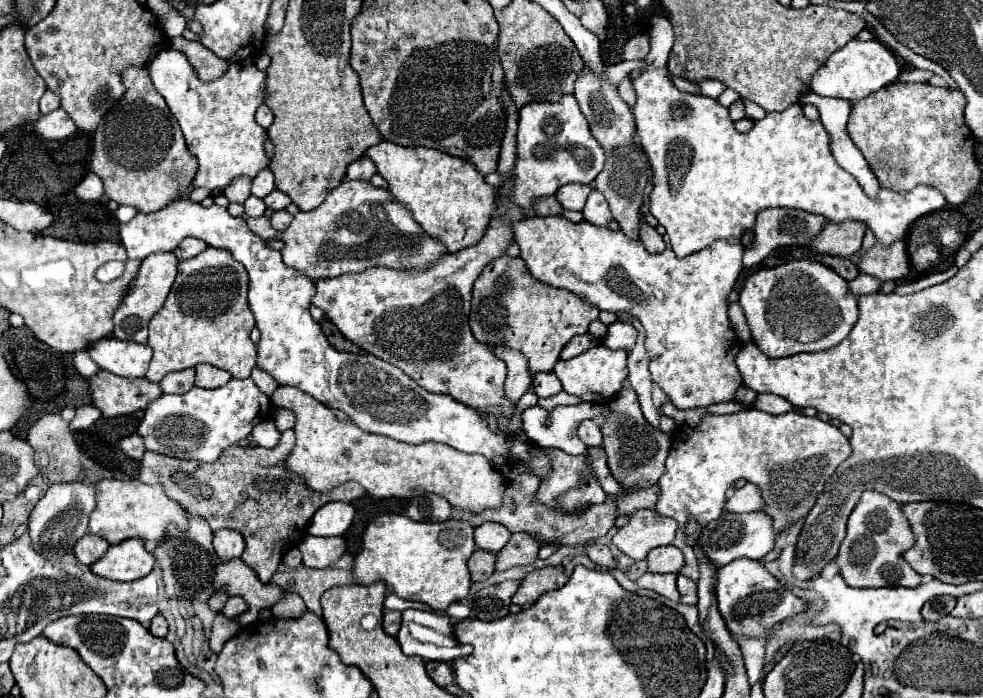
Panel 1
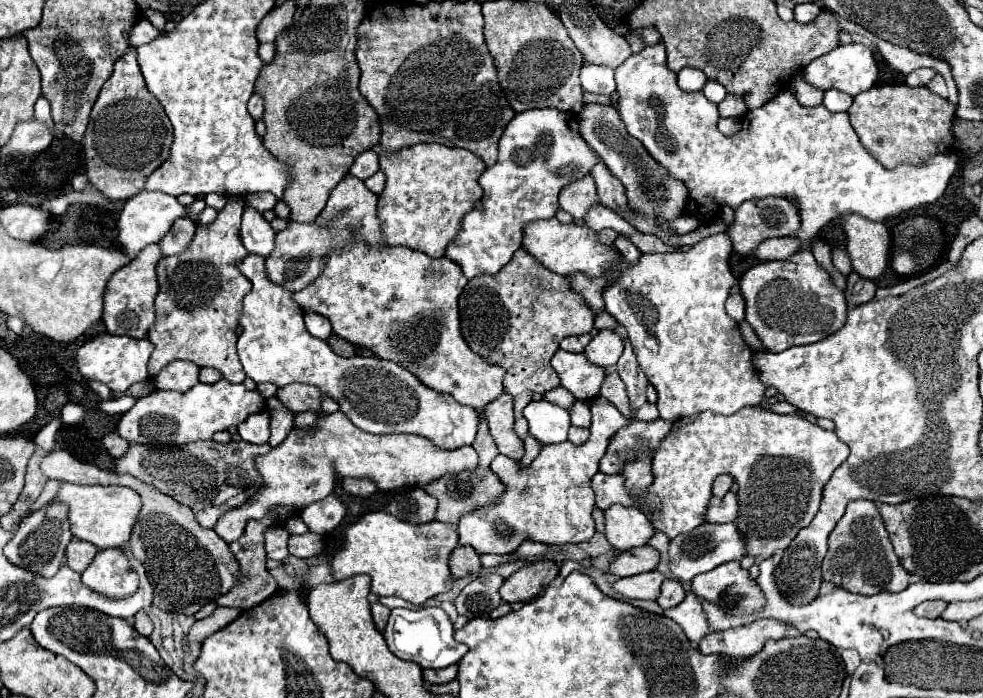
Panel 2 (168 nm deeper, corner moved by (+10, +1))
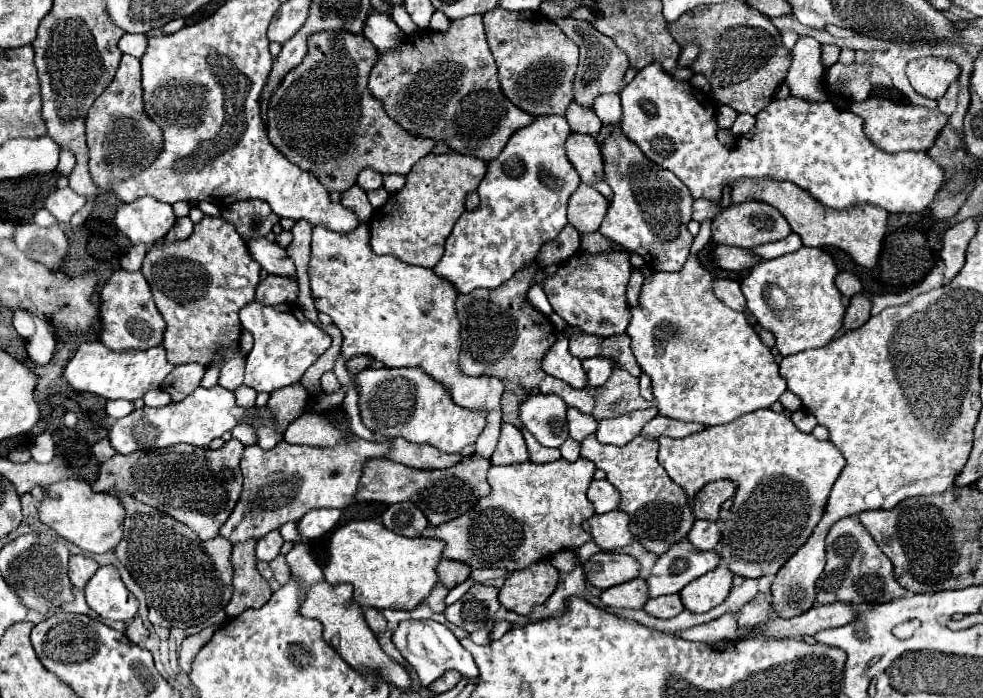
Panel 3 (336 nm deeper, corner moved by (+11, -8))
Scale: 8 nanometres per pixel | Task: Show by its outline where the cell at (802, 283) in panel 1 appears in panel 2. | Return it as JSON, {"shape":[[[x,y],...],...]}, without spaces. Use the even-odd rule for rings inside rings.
{"shape":[[[798,250],[794,256],[778,262],[760,262],[746,270],[740,278],[740,292],[746,300],[746,320],[758,334],[758,338],[764,342],[764,346],[770,352],[782,352],[792,346],[800,344],[812,344],[818,342],[836,330],[840,330],[846,324],[846,300],[842,290],[836,288],[832,282],[832,276],[816,262],[810,250]]]}

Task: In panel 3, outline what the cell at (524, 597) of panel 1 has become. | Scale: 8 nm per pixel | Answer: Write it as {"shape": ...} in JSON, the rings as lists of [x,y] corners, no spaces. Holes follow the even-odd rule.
{"shape":[[[537,561],[527,569],[513,571],[499,591],[499,603],[519,615],[527,615],[535,605],[547,601],[559,581],[557,569],[549,561]]]}

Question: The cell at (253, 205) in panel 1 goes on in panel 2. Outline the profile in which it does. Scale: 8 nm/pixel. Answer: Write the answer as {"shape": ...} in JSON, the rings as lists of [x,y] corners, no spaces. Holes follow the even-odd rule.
{"shape":[[[244,208],[242,214],[242,244],[246,246],[248,252],[252,254],[260,254],[260,256],[270,256],[270,252],[274,250],[274,238],[276,232],[270,228],[270,224],[262,218],[262,214],[258,214],[252,208]]]}

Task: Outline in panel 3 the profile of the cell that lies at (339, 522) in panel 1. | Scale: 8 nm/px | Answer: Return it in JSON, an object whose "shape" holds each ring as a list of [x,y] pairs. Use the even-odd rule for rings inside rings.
{"shape":[[[315,509],[309,511],[297,525],[305,539],[317,539],[329,533],[337,525],[339,517],[341,517],[339,509]]]}

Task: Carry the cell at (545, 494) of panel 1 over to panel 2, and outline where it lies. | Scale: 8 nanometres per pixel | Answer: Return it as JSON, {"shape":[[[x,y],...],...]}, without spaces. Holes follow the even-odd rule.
{"shape":[[[598,396],[592,402],[592,426],[590,438],[582,446],[570,442],[544,446],[538,458],[530,466],[522,466],[516,460],[510,460],[498,454],[490,468],[506,486],[504,494],[474,512],[468,512],[460,518],[456,530],[462,546],[472,546],[478,554],[510,554],[524,540],[546,542],[546,544],[578,544],[590,540],[596,532],[594,528],[594,490],[590,486],[592,476],[598,472],[598,462],[606,454],[610,438],[628,426],[634,420],[656,420],[656,404],[644,404],[630,418],[622,416],[620,410],[610,404],[606,398]]]}

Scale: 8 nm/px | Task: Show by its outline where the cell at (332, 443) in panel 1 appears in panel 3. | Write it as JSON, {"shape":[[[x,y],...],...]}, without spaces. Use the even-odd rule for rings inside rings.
{"shape":[[[333,409],[331,413],[331,423],[343,431],[343,439],[335,447],[309,447],[309,445],[289,445],[287,441],[279,441],[271,451],[263,451],[261,447],[245,447],[243,459],[241,459],[241,473],[243,473],[243,493],[229,515],[229,519],[221,525],[219,535],[225,537],[231,545],[235,543],[245,543],[249,539],[261,539],[265,533],[279,529],[287,521],[299,521],[307,511],[321,509],[321,507],[335,507],[343,509],[351,503],[359,477],[363,473],[363,467],[369,459],[385,459],[385,455],[391,449],[389,441],[367,441],[359,435],[355,435],[349,429],[349,417],[341,409]]]}

